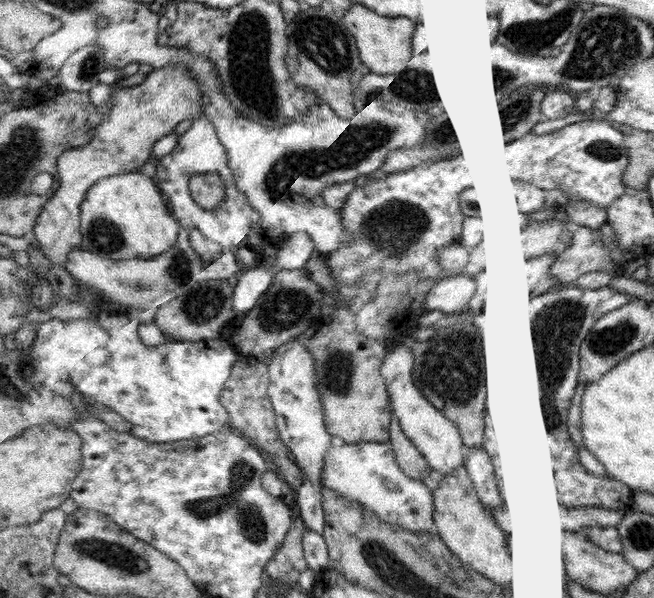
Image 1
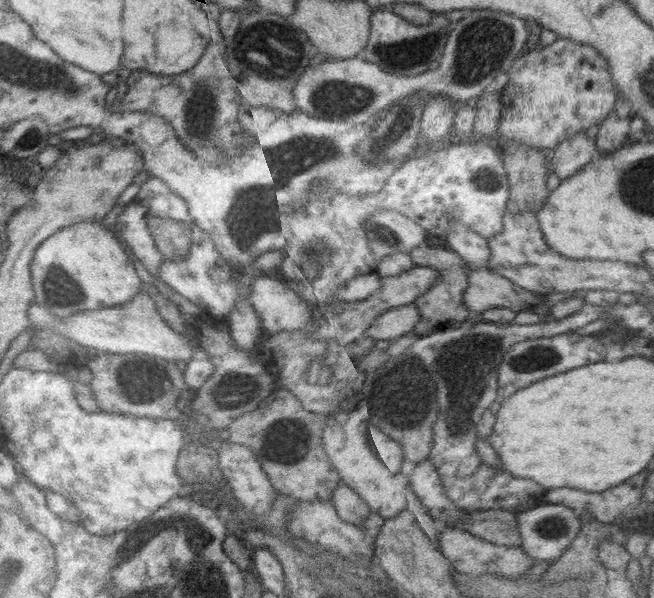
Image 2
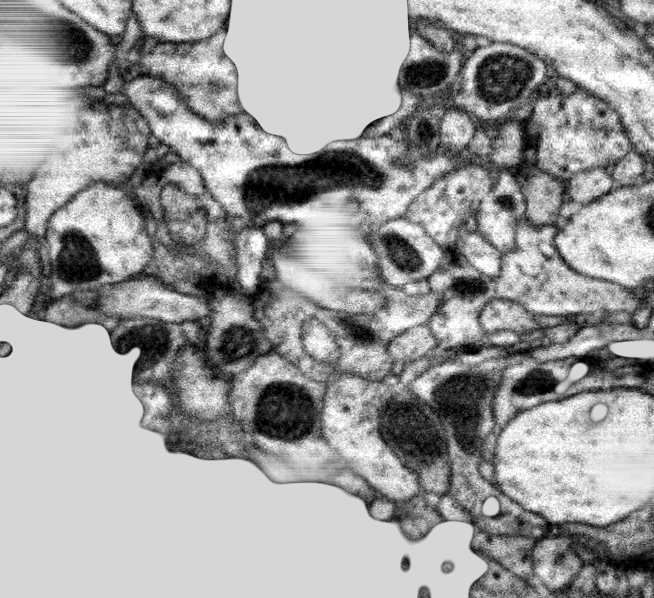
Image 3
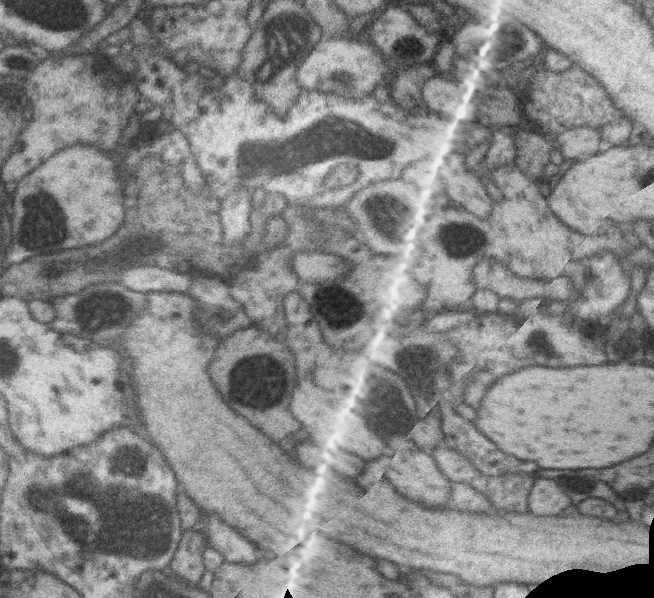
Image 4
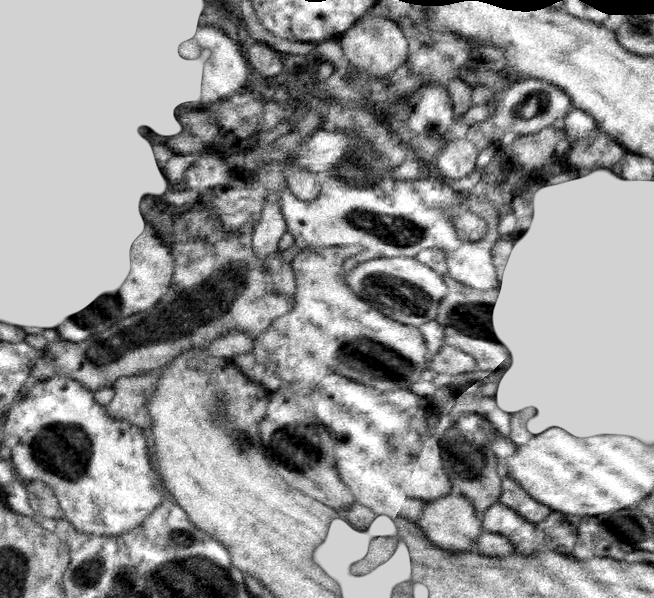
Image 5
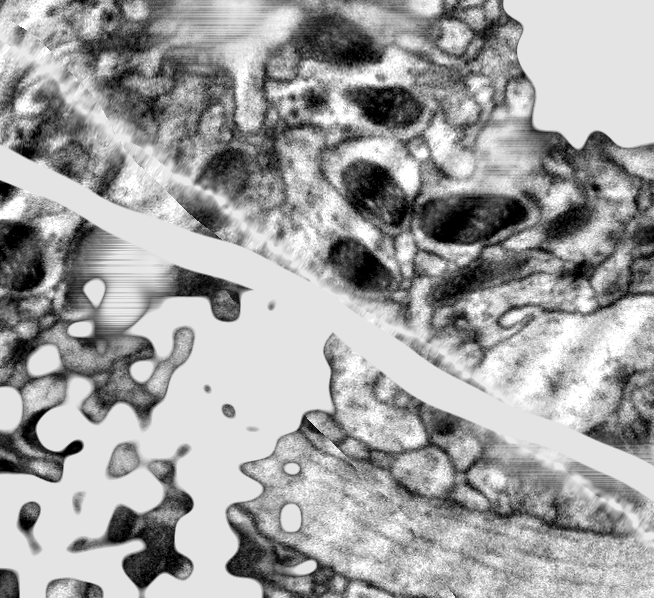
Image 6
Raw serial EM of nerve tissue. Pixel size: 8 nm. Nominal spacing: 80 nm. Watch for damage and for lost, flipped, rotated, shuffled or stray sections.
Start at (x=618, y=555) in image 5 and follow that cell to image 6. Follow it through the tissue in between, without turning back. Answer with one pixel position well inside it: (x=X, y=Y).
(x=571, y=510)

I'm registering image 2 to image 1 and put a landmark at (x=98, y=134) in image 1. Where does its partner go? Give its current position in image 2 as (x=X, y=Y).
(x=46, y=195)

